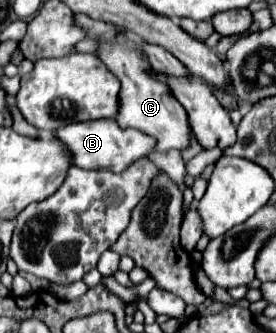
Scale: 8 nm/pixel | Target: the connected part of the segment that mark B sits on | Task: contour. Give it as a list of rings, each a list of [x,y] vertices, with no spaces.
[[[107,118],[107,120],[91,120],[91,122],[75,122],[71,126],[61,126],[55,132],[55,138],[63,142],[63,146],[69,152],[71,158],[71,166],[79,166],[85,170],[113,170],[113,172],[123,172],[131,162],[147,156],[153,146],[155,140],[139,130],[127,128],[121,130],[117,126],[115,120]]]

